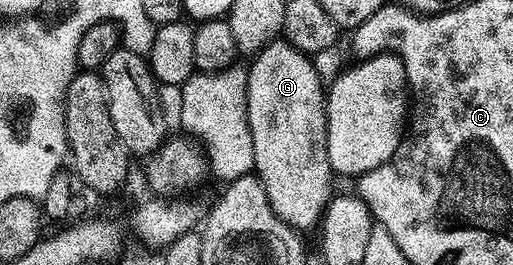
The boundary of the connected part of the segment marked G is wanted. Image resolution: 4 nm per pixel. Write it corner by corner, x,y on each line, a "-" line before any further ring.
282,38
271,40
251,60
246,80
247,120
255,151
253,171
283,222
299,230
313,229
332,197
324,80
322,84
313,59

